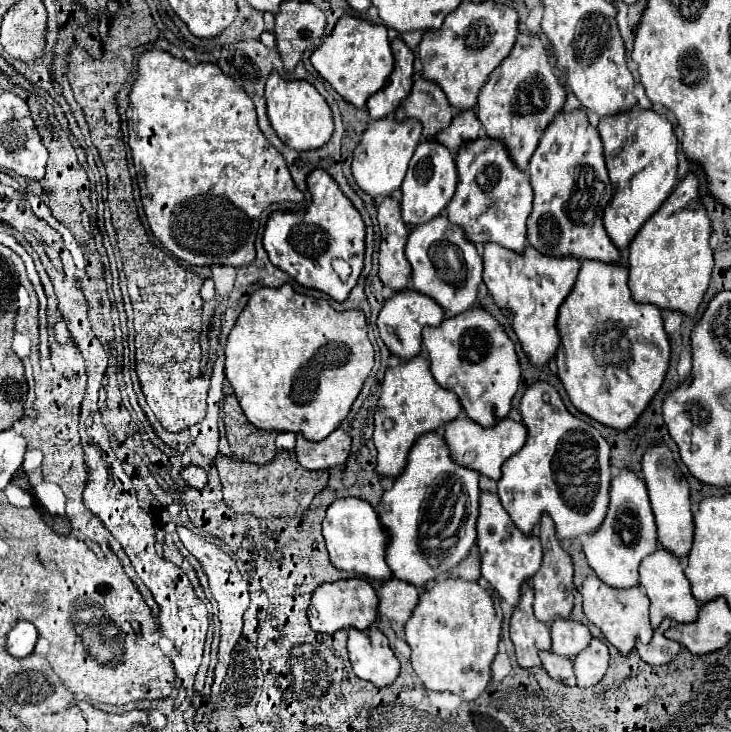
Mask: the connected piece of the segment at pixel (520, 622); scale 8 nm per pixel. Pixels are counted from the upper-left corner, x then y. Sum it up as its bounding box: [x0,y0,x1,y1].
[510,583,550,667]

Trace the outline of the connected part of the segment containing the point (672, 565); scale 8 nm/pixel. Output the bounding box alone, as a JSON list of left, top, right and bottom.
[640,547,700,629]

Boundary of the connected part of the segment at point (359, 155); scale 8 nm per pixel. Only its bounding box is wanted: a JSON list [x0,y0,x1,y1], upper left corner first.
[352,115,422,199]

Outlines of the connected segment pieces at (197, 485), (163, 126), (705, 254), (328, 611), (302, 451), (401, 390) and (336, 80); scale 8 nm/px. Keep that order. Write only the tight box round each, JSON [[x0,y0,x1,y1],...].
[[182,465,208,489],[126,51,304,267],[628,173,712,317],[308,579,378,633],[296,427,350,469],[374,355,462,477],[312,15,392,107]]

